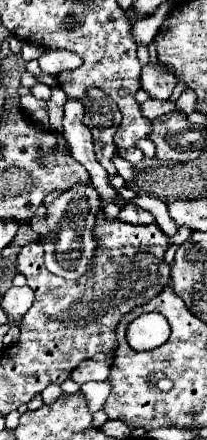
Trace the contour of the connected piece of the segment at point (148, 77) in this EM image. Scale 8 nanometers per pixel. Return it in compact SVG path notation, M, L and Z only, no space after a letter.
M147 63L141 69L141 89L151 97L151 99L163 99L167 101L177 85L177 79L163 67L153 67Z

